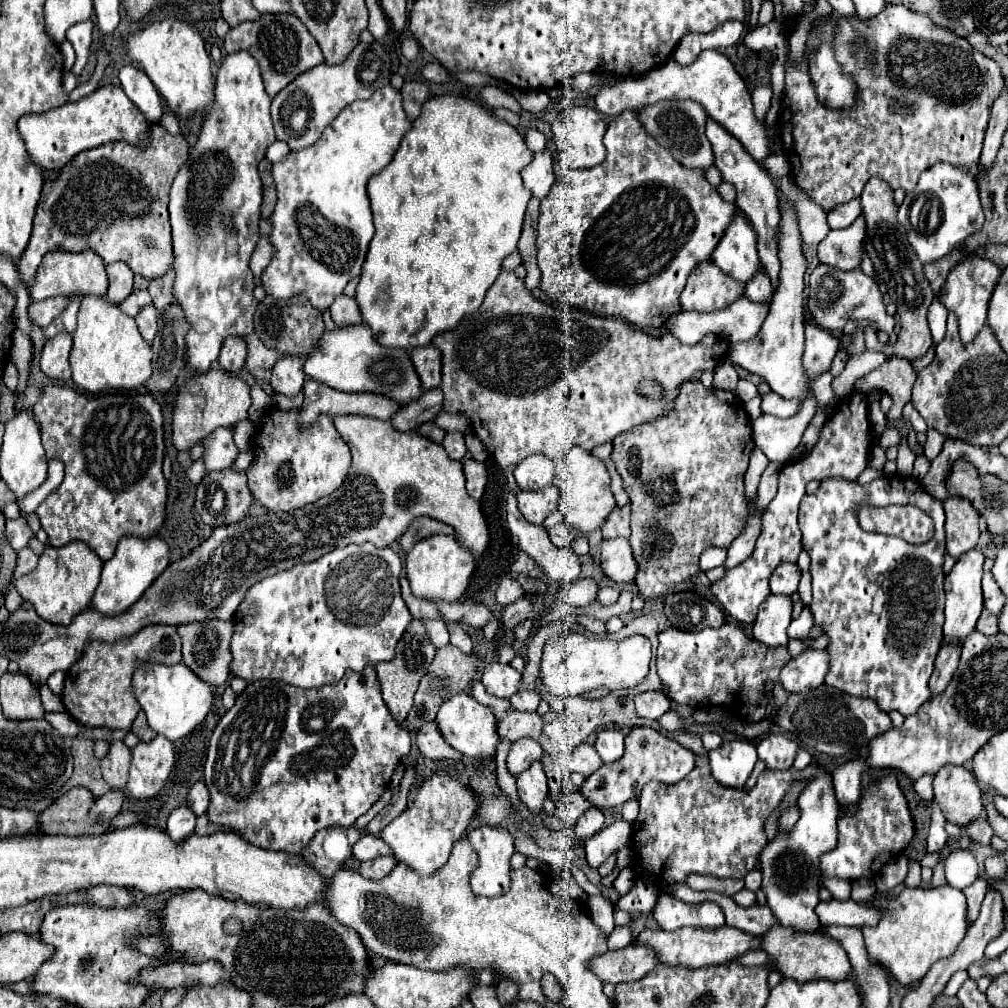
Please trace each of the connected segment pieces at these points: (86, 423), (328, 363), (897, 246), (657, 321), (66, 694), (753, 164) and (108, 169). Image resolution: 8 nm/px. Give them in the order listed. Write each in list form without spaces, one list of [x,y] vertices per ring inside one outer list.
[[[48,384],[44,386],[44,394],[42,398],[34,404],[34,412],[40,420],[40,430],[42,430],[42,444],[46,450],[48,458],[58,458],[64,462],[66,468],[66,476],[64,482],[60,484],[58,490],[54,490],[40,506],[38,506],[38,516],[42,522],[42,528],[48,534],[48,544],[50,546],[64,546],[76,540],[86,542],[102,560],[110,560],[116,544],[122,536],[126,534],[134,534],[134,536],[154,536],[156,530],[162,526],[164,516],[166,516],[166,478],[162,474],[162,462],[164,462],[164,454],[166,454],[166,446],[164,446],[164,430],[162,430],[162,410],[160,404],[150,396],[150,394],[128,394],[128,392],[118,392],[118,394],[102,394],[102,396],[90,396],[90,394],[80,394],[78,390],[70,388],[70,386],[58,386],[58,384]]]
[[[366,324],[324,332],[318,350],[312,352],[304,360],[304,372],[306,372],[306,376],[310,376],[318,382],[324,382],[336,390],[376,392],[376,394],[384,394],[400,404],[408,404],[408,402],[420,398],[420,394],[422,394],[422,384],[420,384],[420,378],[414,370],[414,364],[412,364],[408,352],[400,350],[400,348],[380,346],[372,336],[370,326],[366,326]]]
[[[870,178],[870,182],[864,186],[864,192],[860,194],[860,198],[862,198],[862,214],[868,218],[868,234],[864,240],[866,242],[864,250],[868,252],[872,264],[874,264],[874,270],[884,280],[884,284],[888,288],[890,302],[896,304],[898,316],[902,322],[902,330],[900,330],[894,344],[884,346],[878,340],[876,332],[872,328],[868,328],[866,330],[866,346],[868,346],[868,350],[874,350],[874,352],[880,350],[888,356],[906,358],[912,362],[916,358],[922,358],[928,352],[928,348],[932,346],[932,334],[928,328],[926,312],[934,300],[934,292],[930,288],[930,282],[924,276],[922,262],[918,260],[914,248],[908,244],[908,238],[904,234],[904,226],[900,226],[900,222],[896,220],[898,206],[894,202],[894,190],[882,178]]]
[[[626,110],[620,114],[614,122],[610,122],[608,132],[604,136],[606,144],[606,160],[600,166],[594,166],[592,170],[564,170],[562,178],[552,186],[550,194],[540,200],[540,218],[538,218],[538,236],[536,236],[536,248],[538,248],[538,266],[542,270],[542,290],[552,298],[560,300],[564,304],[576,306],[580,310],[608,316],[608,318],[622,318],[628,320],[630,324],[636,324],[640,328],[658,328],[662,326],[672,314],[678,314],[680,308],[680,292],[686,286],[686,280],[690,272],[704,260],[712,258],[712,250],[718,246],[720,238],[724,236],[724,230],[736,216],[736,206],[730,202],[724,202],[722,196],[714,190],[714,186],[706,180],[704,172],[698,170],[688,170],[680,166],[670,150],[664,150],[654,138],[648,138],[644,126],[640,126],[638,118],[634,112]]]
[[[152,624],[144,626],[130,638],[122,638],[120,642],[88,642],[80,660],[72,664],[66,676],[62,702],[66,712],[84,726],[108,726],[130,730],[132,720],[140,712],[140,704],[134,696],[132,676],[138,662],[154,664],[178,664],[182,660],[180,652],[180,636],[176,634],[176,626]]]
[[[712,118],[706,120],[706,136],[712,144],[714,150],[714,164],[722,172],[722,178],[730,184],[736,186],[736,206],[744,216],[752,222],[756,234],[758,234],[758,256],[762,266],[766,268],[772,286],[776,286],[776,274],[780,272],[780,260],[776,258],[776,230],[778,230],[778,220],[780,220],[780,210],[778,210],[778,188],[774,186],[770,174],[756,162],[752,156],[744,150],[744,146],[728,134],[728,130],[720,128]]]
[[[160,124],[152,126],[150,136],[150,146],[146,150],[140,150],[128,142],[110,142],[100,148],[84,150],[62,168],[58,182],[44,184],[28,246],[16,262],[18,278],[26,288],[32,286],[34,272],[42,256],[52,250],[92,250],[102,258],[104,264],[126,262],[134,274],[142,274],[146,280],[154,280],[172,268],[174,254],[168,220],[168,192],[174,176],[188,160],[190,148],[180,134],[172,136]]]

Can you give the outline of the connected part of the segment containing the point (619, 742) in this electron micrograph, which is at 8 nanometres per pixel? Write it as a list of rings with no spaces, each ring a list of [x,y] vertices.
[[[602,730],[596,738],[596,752],[600,754],[602,762],[614,762],[624,754],[624,732],[622,730]]]

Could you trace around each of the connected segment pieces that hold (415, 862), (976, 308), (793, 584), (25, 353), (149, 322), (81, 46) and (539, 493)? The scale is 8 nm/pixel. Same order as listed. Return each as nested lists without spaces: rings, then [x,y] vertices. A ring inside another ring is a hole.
[[[434,776],[422,784],[416,800],[380,832],[380,838],[394,850],[398,862],[406,862],[420,874],[432,874],[432,870],[444,866],[454,842],[464,836],[478,808],[480,804],[476,802],[472,788],[462,780],[452,776]]]
[[[970,256],[970,258],[964,258],[962,262],[958,262],[950,274],[948,274],[948,280],[944,284],[944,288],[940,290],[940,300],[942,304],[956,312],[958,316],[958,324],[960,324],[960,338],[964,344],[972,342],[976,338],[976,334],[984,328],[986,324],[986,316],[988,316],[988,302],[992,298],[992,292],[994,292],[994,286],[1000,278],[1000,268],[992,262],[992,260],[986,260],[986,258],[980,258],[980,256]]]
[[[780,564],[772,578],[770,578],[770,586],[772,586],[772,594],[784,594],[784,596],[792,596],[798,590],[798,582],[800,582],[800,570],[796,564]]]
[[[14,330],[14,346],[12,346],[12,354],[10,354],[10,362],[18,368],[18,388],[16,388],[16,396],[24,396],[24,392],[28,390],[28,376],[30,376],[30,364],[32,364],[32,340],[20,330]]]
[[[150,304],[144,310],[140,310],[140,314],[136,316],[136,324],[138,324],[144,340],[152,344],[154,334],[156,334],[156,308]]]
[[[90,18],[84,22],[72,24],[66,32],[66,40],[74,46],[76,58],[80,60],[80,68],[84,68],[88,62],[90,46],[92,46],[92,32],[94,32],[94,22]]]
[[[546,486],[540,490],[518,490],[516,492],[518,508],[524,514],[524,518],[532,524],[542,524],[544,518],[558,508],[560,490],[558,486]]]

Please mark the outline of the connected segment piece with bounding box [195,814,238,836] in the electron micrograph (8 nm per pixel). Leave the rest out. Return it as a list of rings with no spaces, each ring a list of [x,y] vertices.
[[[203,814],[197,817],[196,827],[195,827],[196,834],[200,836],[204,836],[204,835],[209,835],[218,831],[234,832],[235,834],[238,834],[238,832],[232,831],[229,828],[214,826],[213,824],[210,824],[206,814]]]

